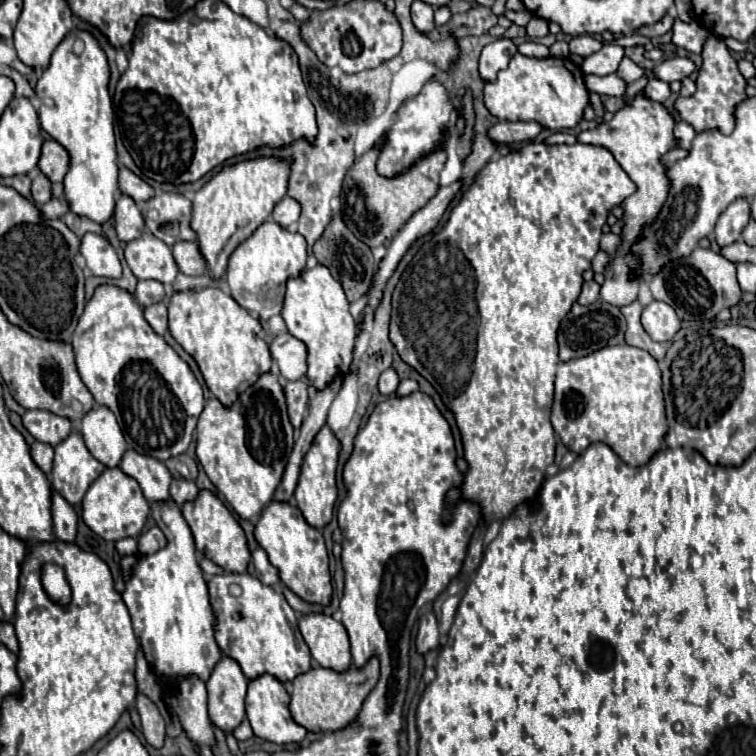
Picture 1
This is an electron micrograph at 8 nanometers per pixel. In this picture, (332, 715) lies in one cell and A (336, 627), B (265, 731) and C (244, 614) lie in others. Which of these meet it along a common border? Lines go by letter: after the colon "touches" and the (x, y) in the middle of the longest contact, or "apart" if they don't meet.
A: touches (333, 668)
B: touches (291, 713)
C: touches (301, 672)

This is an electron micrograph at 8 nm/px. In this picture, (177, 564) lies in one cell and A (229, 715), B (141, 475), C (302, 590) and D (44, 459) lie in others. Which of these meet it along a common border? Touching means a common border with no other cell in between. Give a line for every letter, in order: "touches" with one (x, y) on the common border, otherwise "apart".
A: touches (213, 667)
B: touches (160, 500)
C: apart
D: apart

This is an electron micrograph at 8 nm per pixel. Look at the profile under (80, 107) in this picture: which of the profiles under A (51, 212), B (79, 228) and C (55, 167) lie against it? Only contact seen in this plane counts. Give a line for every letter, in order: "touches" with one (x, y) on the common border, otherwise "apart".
A: touches (67, 202)
B: touches (85, 216)
C: touches (67, 152)

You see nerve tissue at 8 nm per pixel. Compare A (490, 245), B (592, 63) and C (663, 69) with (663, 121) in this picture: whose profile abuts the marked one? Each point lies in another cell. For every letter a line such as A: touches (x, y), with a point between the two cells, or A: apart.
A: touches (617, 162)
B: apart
C: apart

